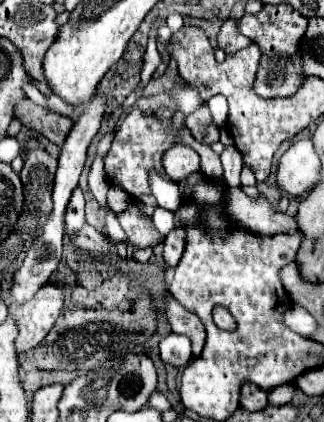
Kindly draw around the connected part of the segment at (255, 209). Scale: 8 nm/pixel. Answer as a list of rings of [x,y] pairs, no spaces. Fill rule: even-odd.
[[[240,187],[228,189],[228,213],[240,225],[246,225],[258,235],[276,235],[276,233],[296,233],[298,221],[278,209],[266,195],[250,199]]]

